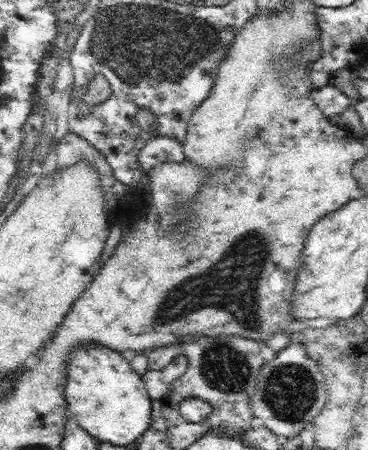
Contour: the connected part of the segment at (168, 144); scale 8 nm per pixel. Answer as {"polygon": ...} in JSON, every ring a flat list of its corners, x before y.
{"polygon":[[156,136,150,139,138,153,138,165,143,174,148,173,157,163,163,161,181,162,184,160,182,143,169,136]]}

